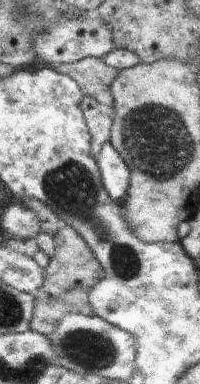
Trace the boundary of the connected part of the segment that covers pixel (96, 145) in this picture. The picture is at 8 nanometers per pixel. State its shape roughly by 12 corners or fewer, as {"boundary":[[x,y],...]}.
{"boundary":[[84,94],[81,109],[96,155],[111,137],[113,107]]}

